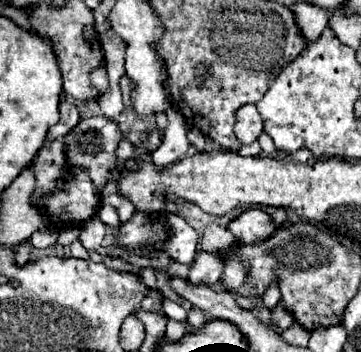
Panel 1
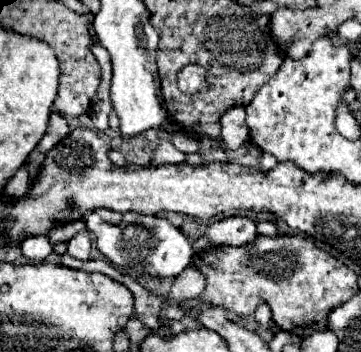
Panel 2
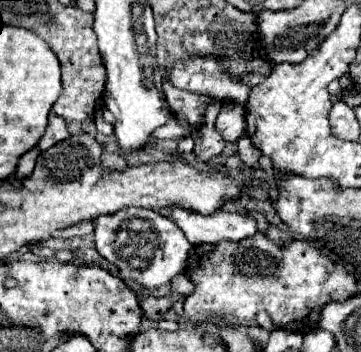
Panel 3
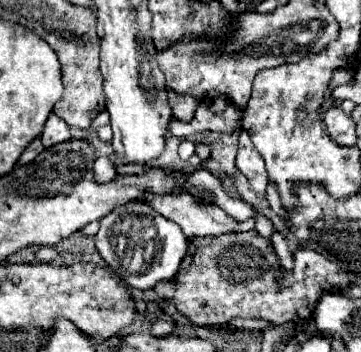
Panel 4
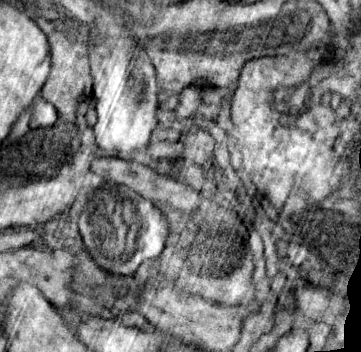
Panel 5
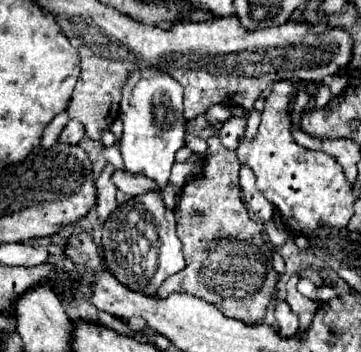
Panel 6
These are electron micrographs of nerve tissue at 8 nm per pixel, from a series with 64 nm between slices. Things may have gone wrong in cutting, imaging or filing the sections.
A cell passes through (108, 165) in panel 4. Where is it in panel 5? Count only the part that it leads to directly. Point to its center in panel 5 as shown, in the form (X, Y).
(83, 160)

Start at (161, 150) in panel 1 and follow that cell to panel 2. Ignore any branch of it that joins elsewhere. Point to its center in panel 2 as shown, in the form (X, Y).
(166, 153)

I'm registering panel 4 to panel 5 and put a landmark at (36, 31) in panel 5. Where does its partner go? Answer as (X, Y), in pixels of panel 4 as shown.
(47, 49)

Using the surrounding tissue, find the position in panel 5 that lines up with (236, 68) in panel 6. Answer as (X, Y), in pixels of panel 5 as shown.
(208, 49)

